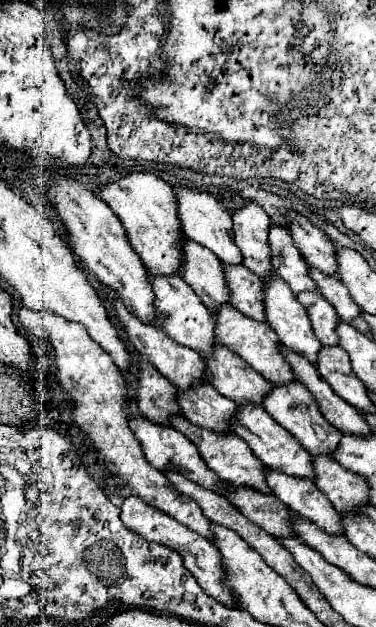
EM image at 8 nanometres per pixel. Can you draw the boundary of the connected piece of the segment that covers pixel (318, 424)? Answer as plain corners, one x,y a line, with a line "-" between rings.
290,382
286,386
278,386
274,384
274,390
264,398
264,410
280,424
284,426
292,436
298,438
298,442
312,454
328,454
332,456
334,450
338,448
338,442
342,438
340,430
336,430
322,414
320,408
316,404
316,400
312,398
312,394
300,384
300,382

